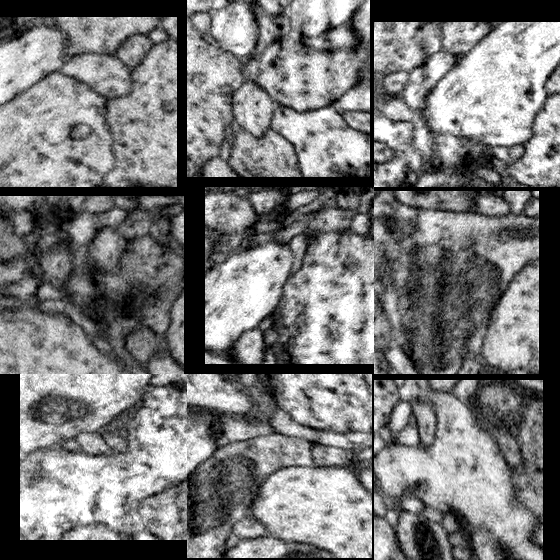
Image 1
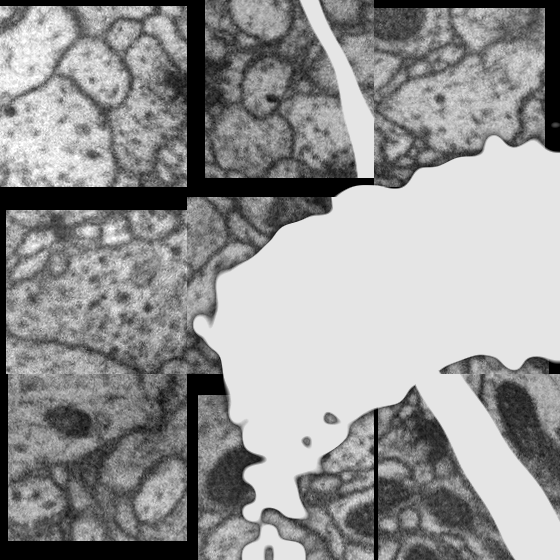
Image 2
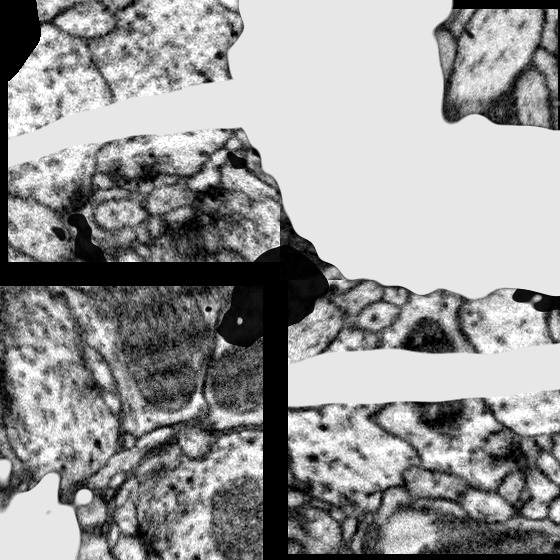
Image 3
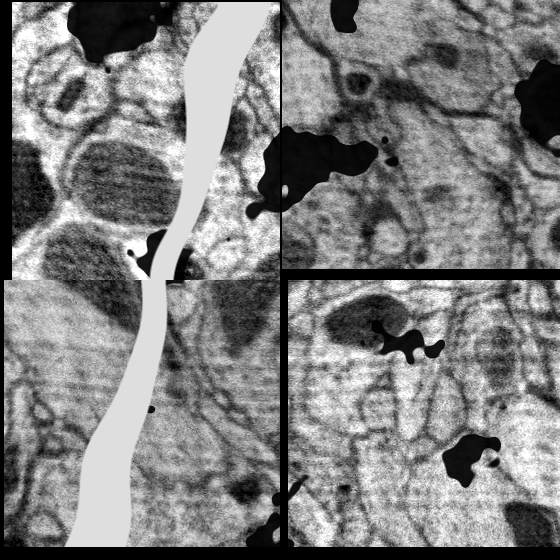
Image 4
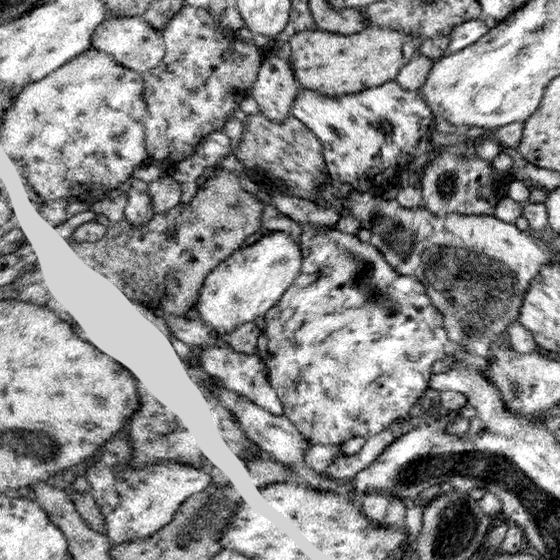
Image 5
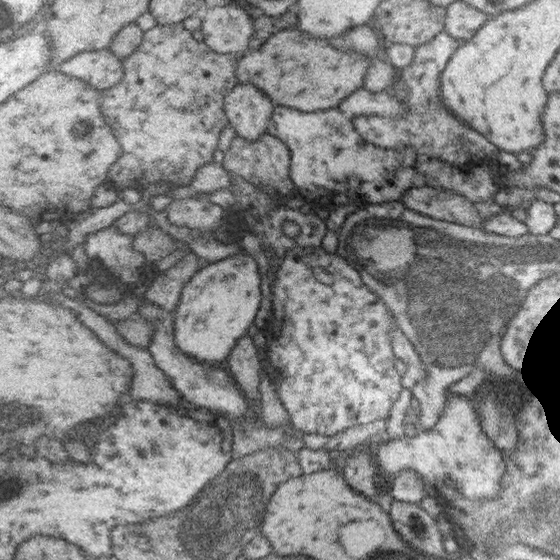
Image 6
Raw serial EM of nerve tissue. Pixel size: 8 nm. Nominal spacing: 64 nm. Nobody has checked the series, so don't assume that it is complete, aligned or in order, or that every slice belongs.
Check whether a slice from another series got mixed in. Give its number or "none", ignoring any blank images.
4

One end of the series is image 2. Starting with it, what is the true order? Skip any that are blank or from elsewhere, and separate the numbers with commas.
2, 5, 1, 6, 3

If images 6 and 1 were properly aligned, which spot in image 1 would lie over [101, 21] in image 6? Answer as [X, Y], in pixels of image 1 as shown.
[103, 29]

